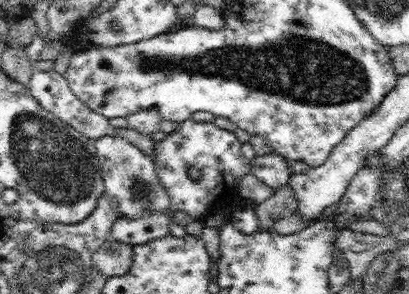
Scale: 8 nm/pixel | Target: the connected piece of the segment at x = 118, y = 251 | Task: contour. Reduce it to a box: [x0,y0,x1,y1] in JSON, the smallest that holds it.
[92,239,134,277]

